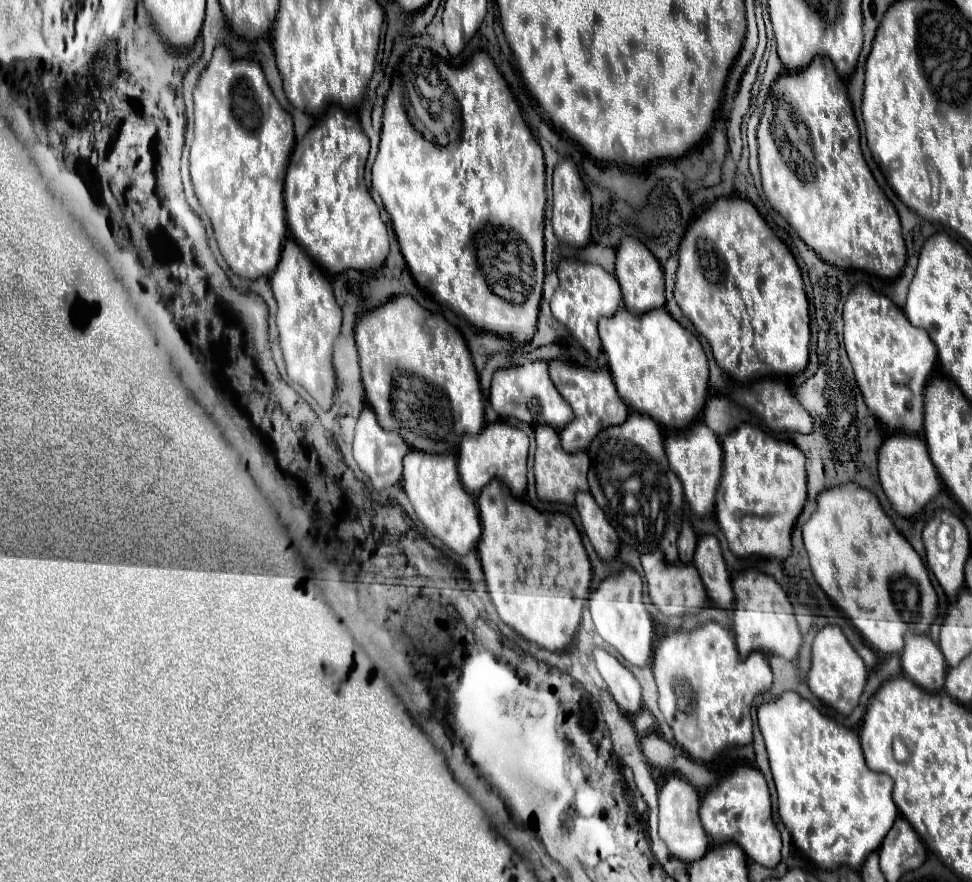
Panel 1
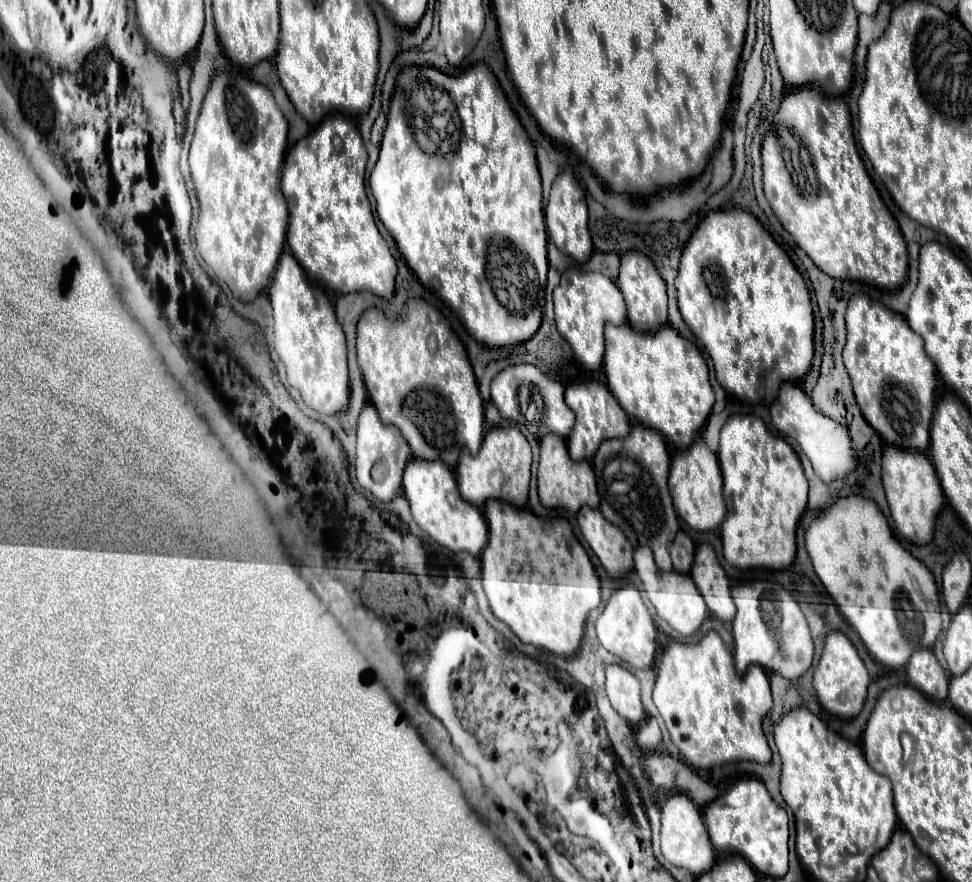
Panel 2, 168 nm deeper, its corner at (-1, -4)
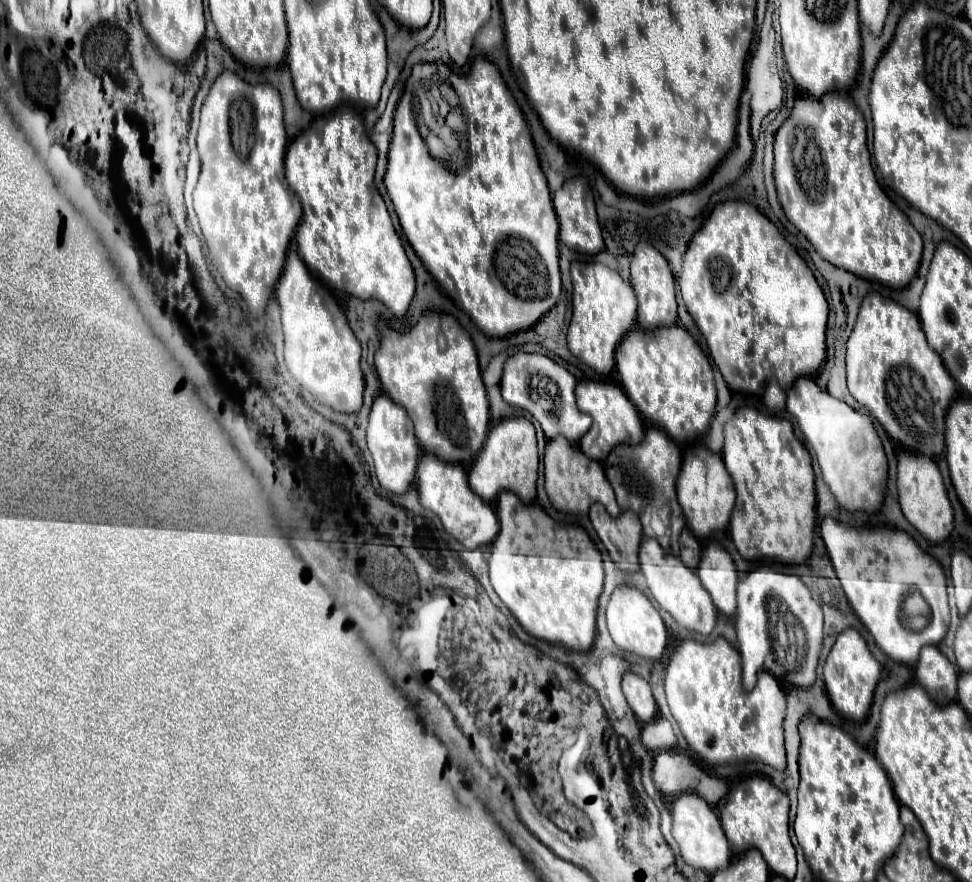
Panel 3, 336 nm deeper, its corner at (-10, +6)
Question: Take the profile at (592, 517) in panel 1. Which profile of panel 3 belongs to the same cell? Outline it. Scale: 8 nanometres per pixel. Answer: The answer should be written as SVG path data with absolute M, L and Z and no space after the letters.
M592 503L590 521L612 561L616 561L614 565L622 571L638 571L638 547L642 543L642 525L638 515L624 511L620 517L612 519L600 503Z

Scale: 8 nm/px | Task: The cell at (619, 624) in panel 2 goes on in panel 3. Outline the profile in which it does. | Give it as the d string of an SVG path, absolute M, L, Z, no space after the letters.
M618 587L610 597L610 603L606 609L606 621L608 621L608 631L620 649L644 659L654 659L654 661L662 657L666 649L666 639L668 639L666 625L660 613L654 609L654 605L648 601L648 597L642 591L634 587Z

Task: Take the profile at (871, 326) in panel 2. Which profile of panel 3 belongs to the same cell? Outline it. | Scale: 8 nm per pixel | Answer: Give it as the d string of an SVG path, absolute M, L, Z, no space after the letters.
M868 293L848 337L846 363L850 395L894 441L926 457L938 457L944 451L944 415L956 395L956 381L926 343L918 315L878 293Z

